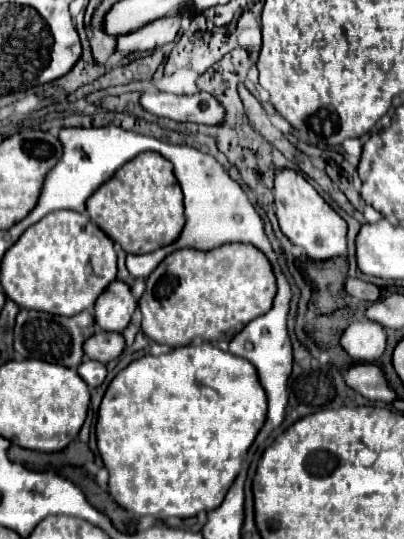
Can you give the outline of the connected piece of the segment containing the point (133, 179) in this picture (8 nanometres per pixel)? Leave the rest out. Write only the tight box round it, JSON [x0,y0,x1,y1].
[86,152,184,254]

